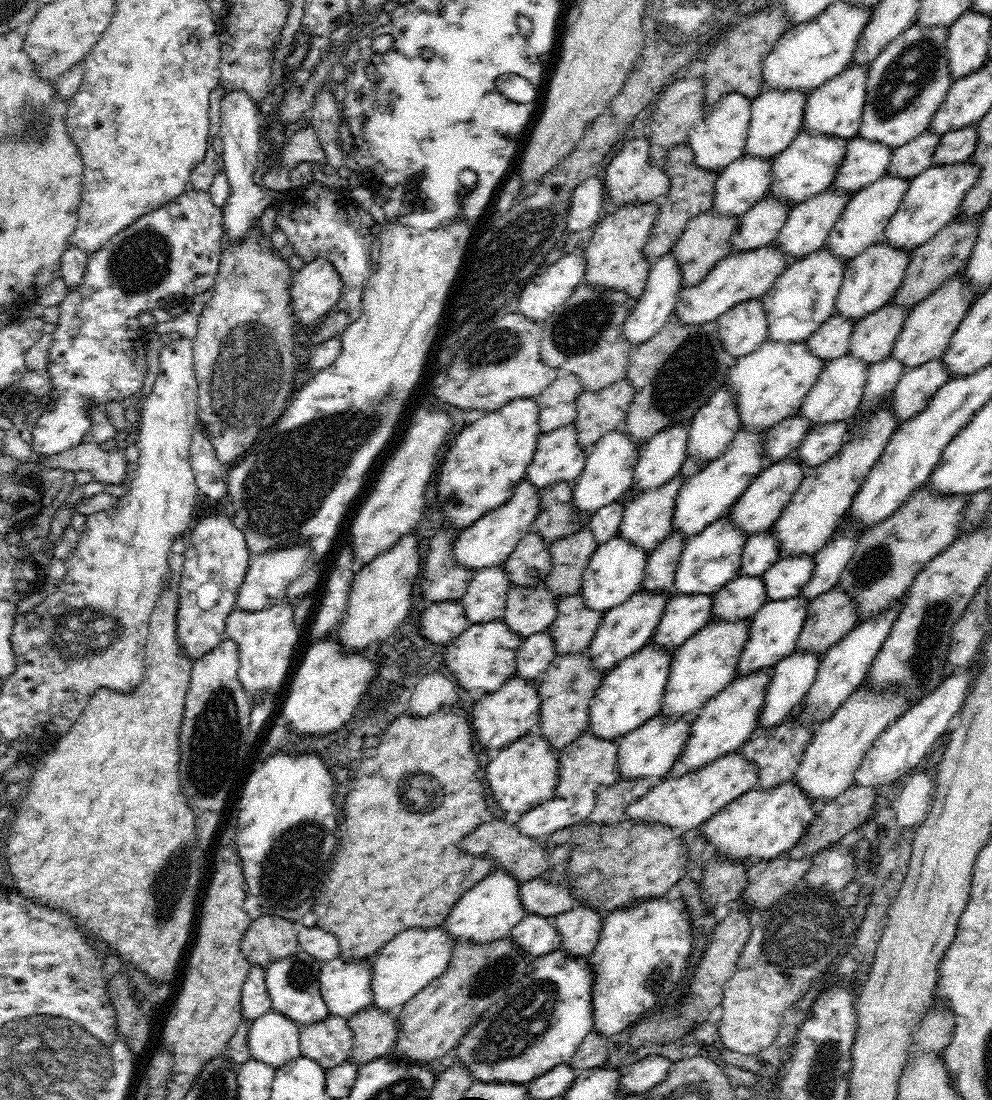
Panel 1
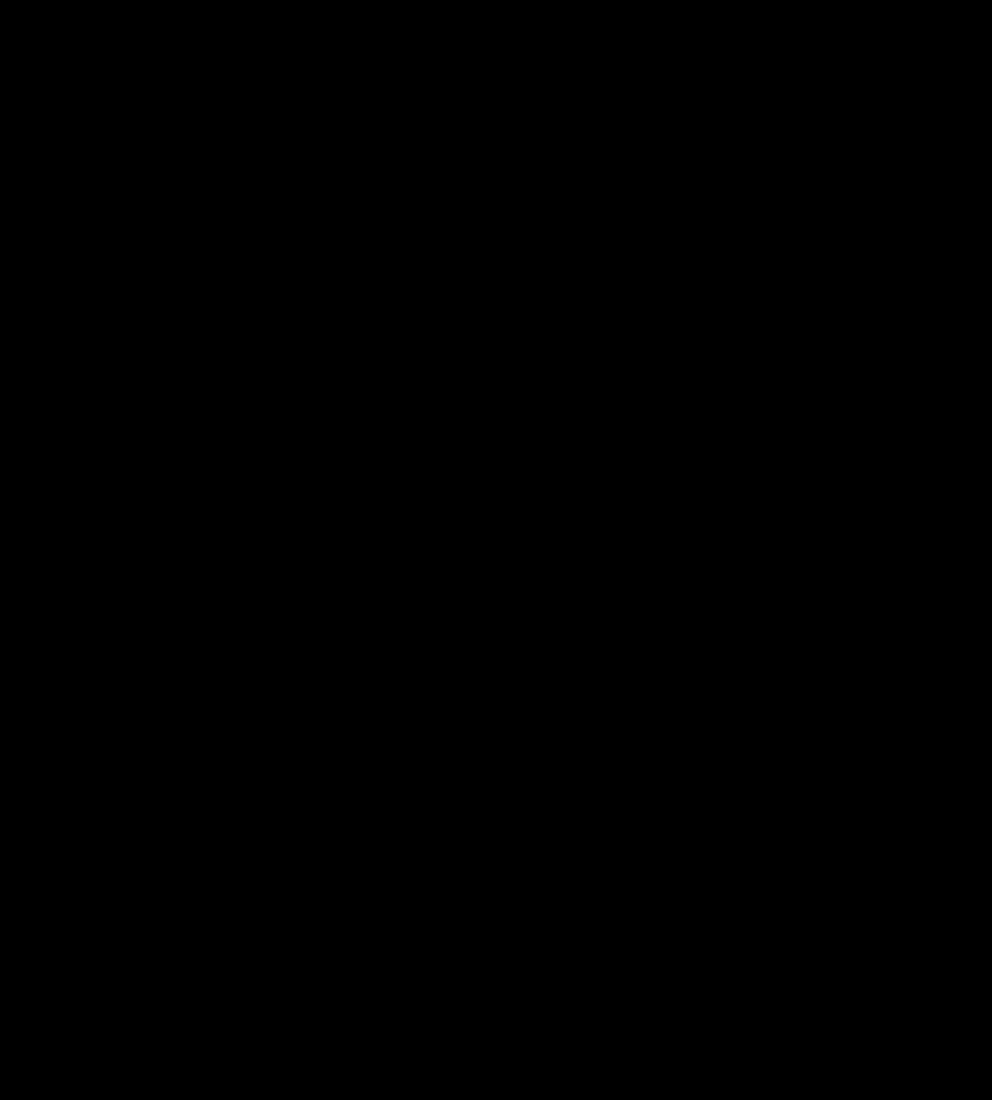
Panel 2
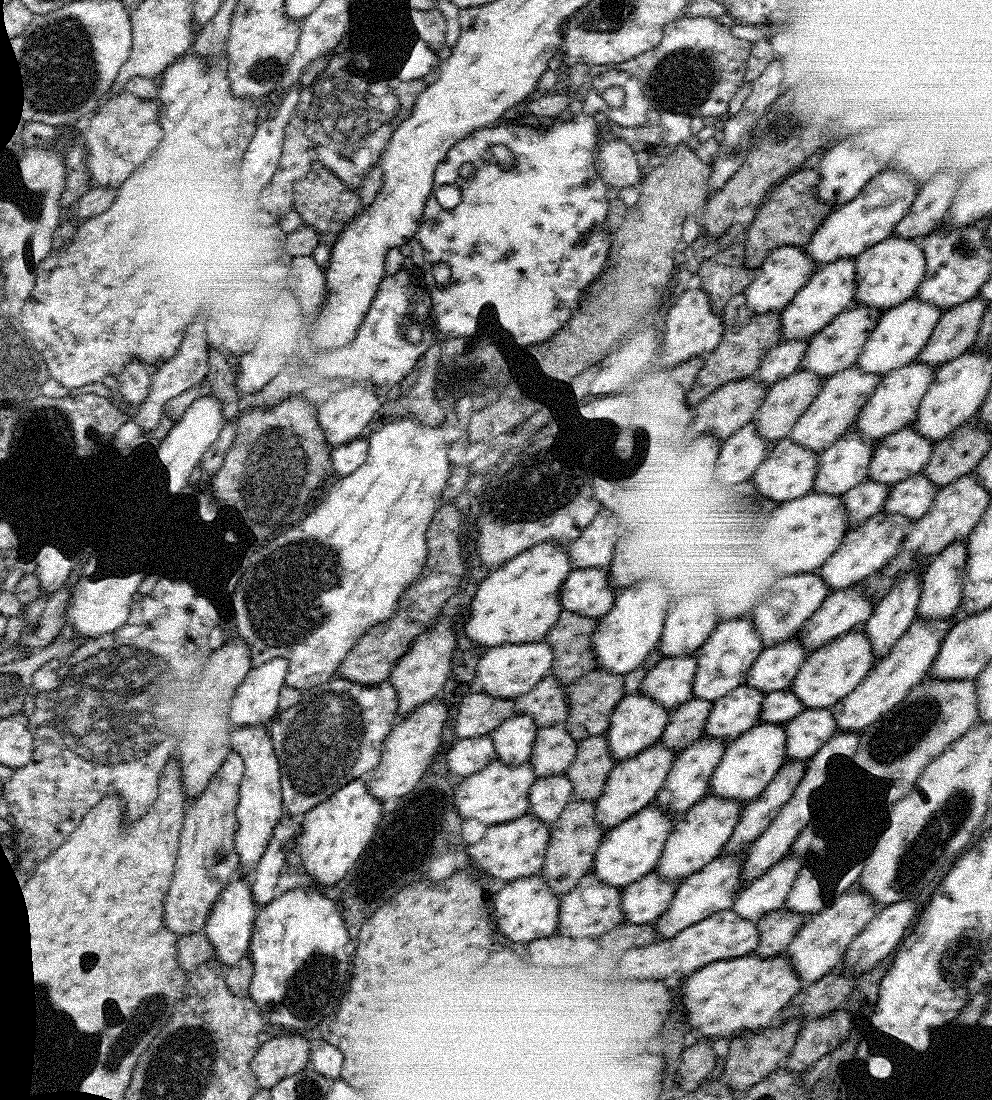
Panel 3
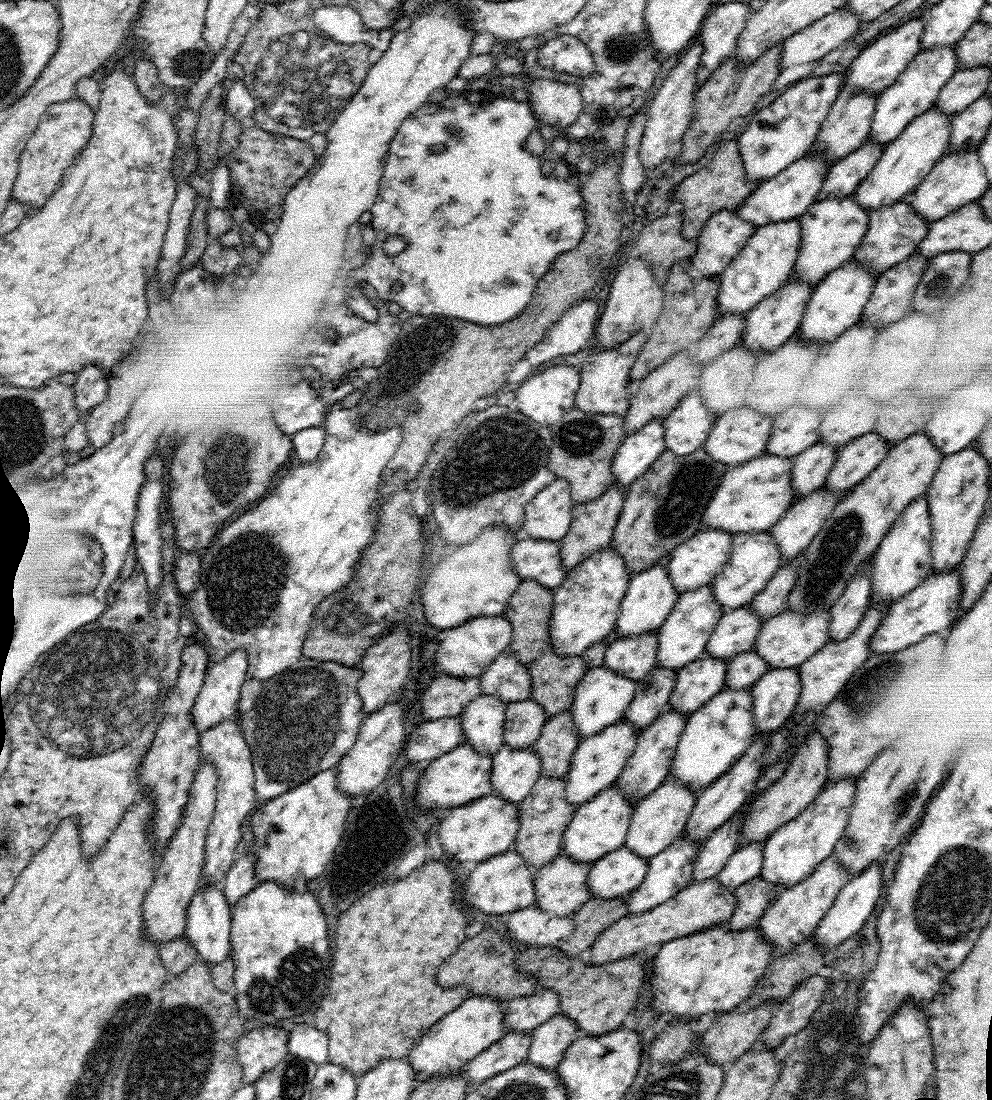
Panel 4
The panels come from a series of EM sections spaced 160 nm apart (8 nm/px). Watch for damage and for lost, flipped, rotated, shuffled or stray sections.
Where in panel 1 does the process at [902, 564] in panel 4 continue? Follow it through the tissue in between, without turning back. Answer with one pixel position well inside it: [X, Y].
[912, 392]

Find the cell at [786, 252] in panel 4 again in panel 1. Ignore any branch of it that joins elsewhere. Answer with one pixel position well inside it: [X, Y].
[778, 115]

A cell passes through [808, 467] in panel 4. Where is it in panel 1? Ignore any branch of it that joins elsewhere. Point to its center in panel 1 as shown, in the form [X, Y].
[831, 341]

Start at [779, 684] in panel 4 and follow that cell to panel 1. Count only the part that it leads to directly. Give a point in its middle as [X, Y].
[783, 580]

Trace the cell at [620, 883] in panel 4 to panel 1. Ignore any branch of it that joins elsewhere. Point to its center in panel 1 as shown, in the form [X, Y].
[651, 750]

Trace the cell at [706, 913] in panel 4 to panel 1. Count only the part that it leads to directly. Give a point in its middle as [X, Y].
[683, 802]

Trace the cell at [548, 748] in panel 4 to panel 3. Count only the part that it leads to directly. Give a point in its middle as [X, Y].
[593, 766]

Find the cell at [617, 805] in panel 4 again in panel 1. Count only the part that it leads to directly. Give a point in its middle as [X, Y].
[632, 694]

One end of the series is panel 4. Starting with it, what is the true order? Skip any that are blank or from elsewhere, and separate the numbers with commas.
4, 3, 1

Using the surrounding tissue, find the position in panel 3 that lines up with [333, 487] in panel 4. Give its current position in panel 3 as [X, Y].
[365, 515]

